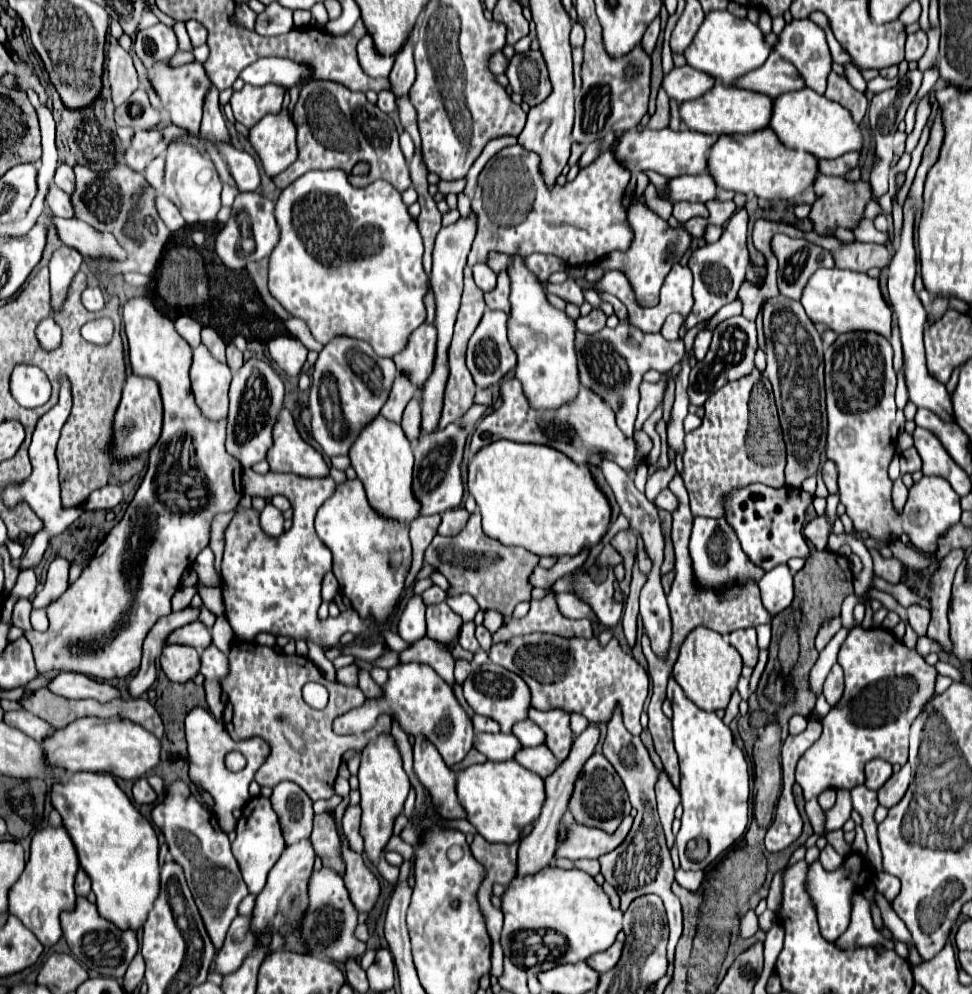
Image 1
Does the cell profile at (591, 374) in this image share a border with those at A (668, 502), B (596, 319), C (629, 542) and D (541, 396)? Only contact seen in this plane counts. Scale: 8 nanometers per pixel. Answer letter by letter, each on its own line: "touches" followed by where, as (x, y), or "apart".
A: apart
B: touches (590, 334)
C: apart
D: touches (577, 358)

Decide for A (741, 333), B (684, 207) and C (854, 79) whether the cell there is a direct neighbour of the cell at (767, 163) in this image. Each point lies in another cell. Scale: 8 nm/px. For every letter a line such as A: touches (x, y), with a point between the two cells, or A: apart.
A: apart
B: apart
C: apart

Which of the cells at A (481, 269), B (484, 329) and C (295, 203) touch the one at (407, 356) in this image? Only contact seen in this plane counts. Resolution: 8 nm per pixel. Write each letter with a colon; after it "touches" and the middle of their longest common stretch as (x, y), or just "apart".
A: apart
B: apart
C: touches (407, 340)

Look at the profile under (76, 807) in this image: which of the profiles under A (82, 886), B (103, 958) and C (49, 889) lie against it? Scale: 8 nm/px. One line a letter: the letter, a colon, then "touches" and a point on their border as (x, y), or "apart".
A: touches (87, 876)
B: touches (111, 922)
C: touches (74, 844)

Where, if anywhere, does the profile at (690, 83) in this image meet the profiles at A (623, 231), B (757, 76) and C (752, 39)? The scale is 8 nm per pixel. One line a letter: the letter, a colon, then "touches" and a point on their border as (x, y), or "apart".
A: apart
B: apart
C: touches (702, 71)

